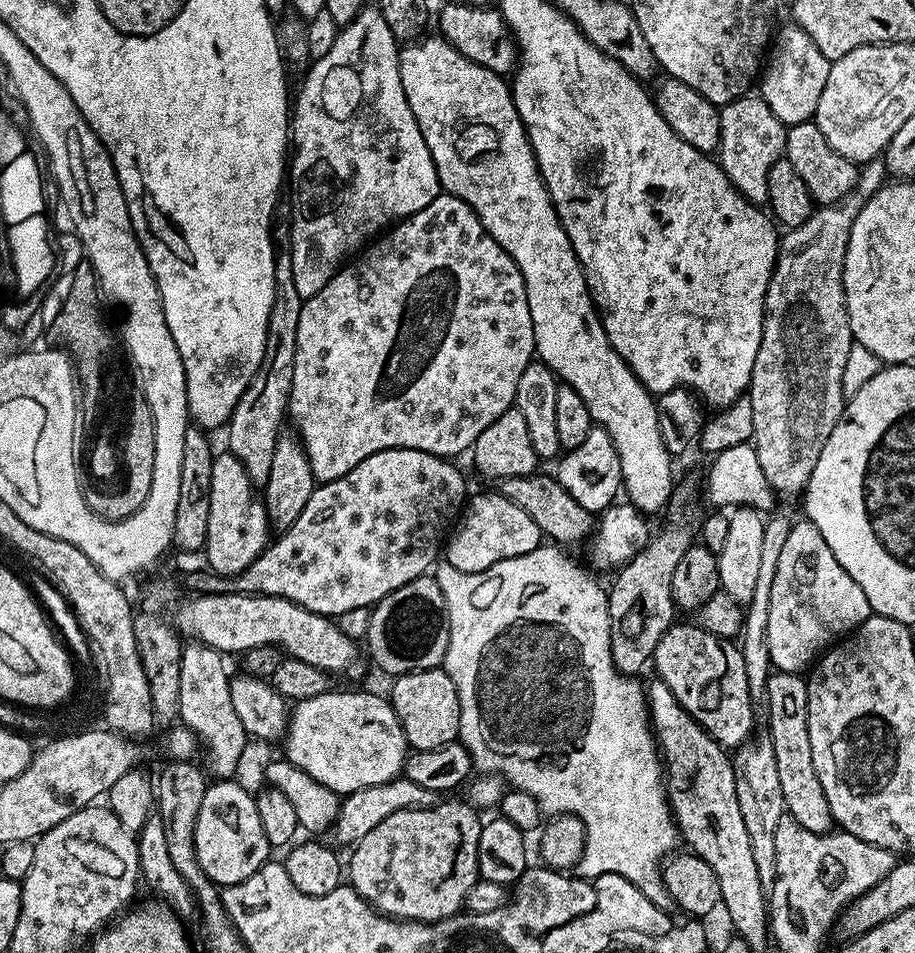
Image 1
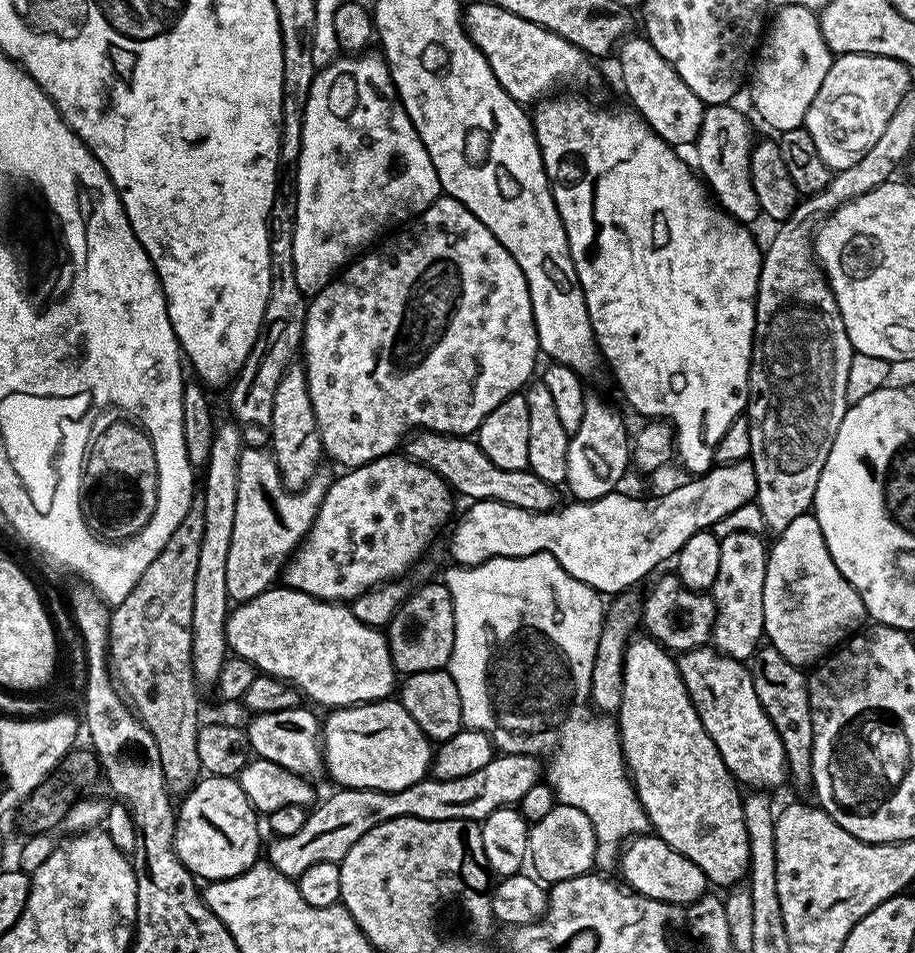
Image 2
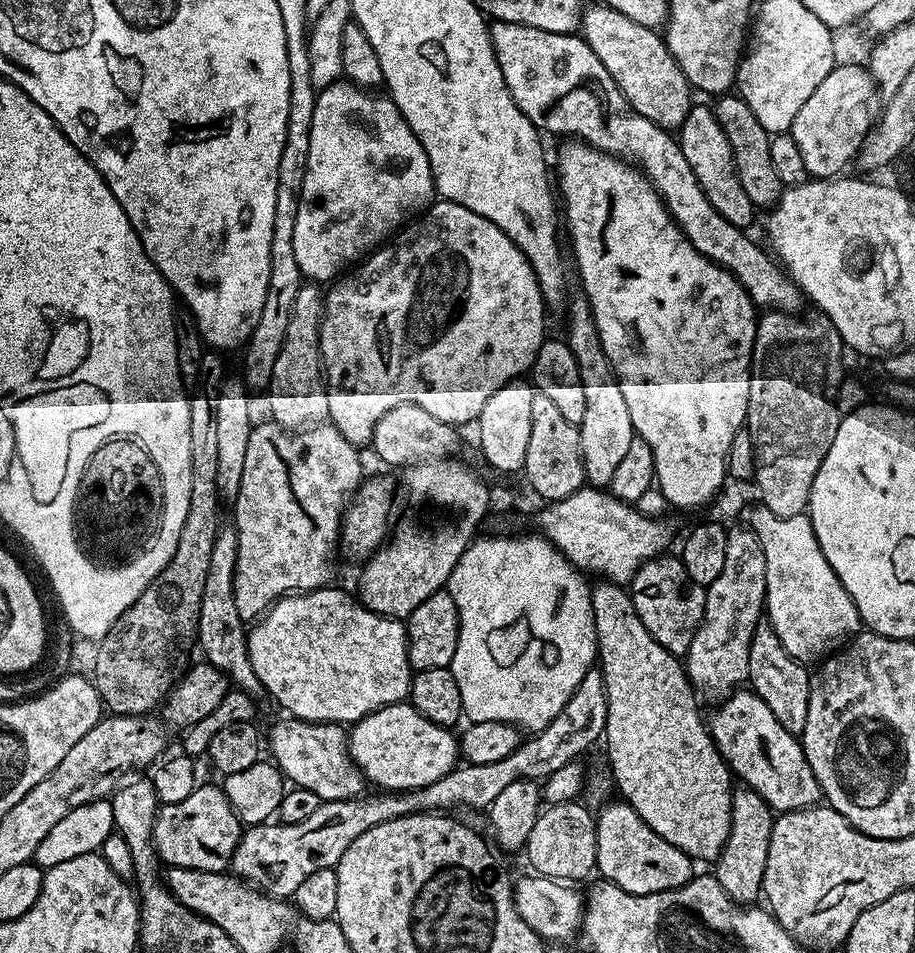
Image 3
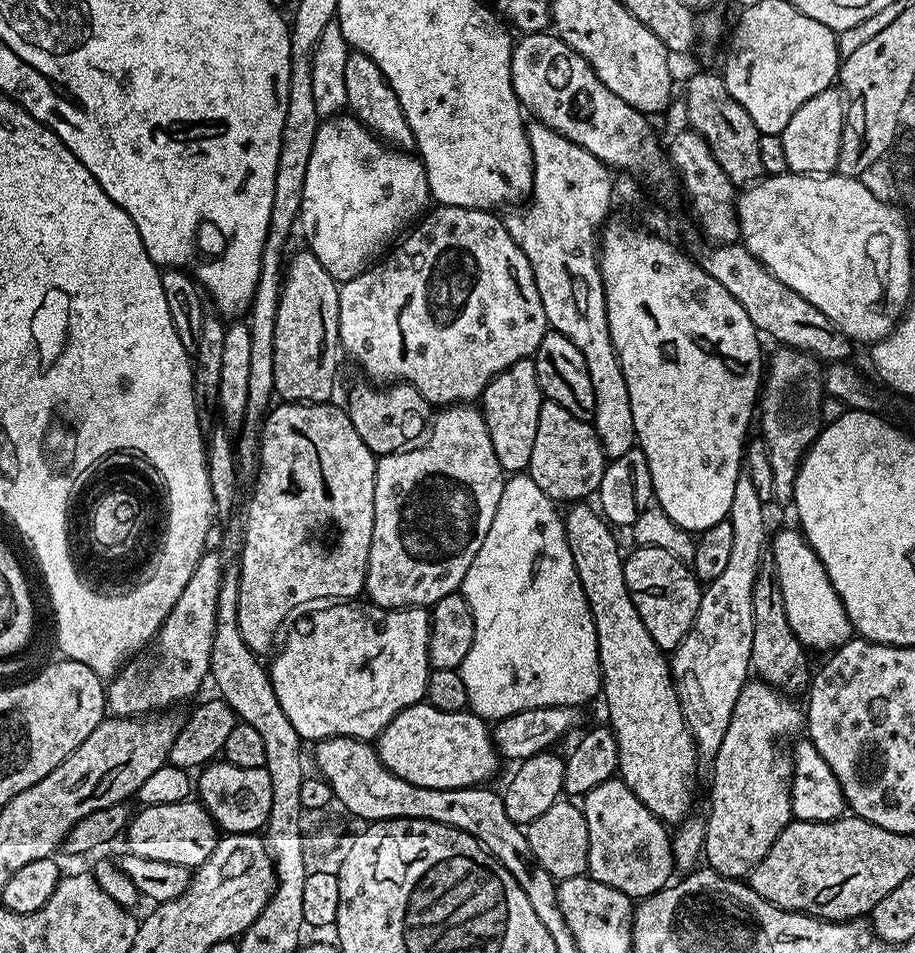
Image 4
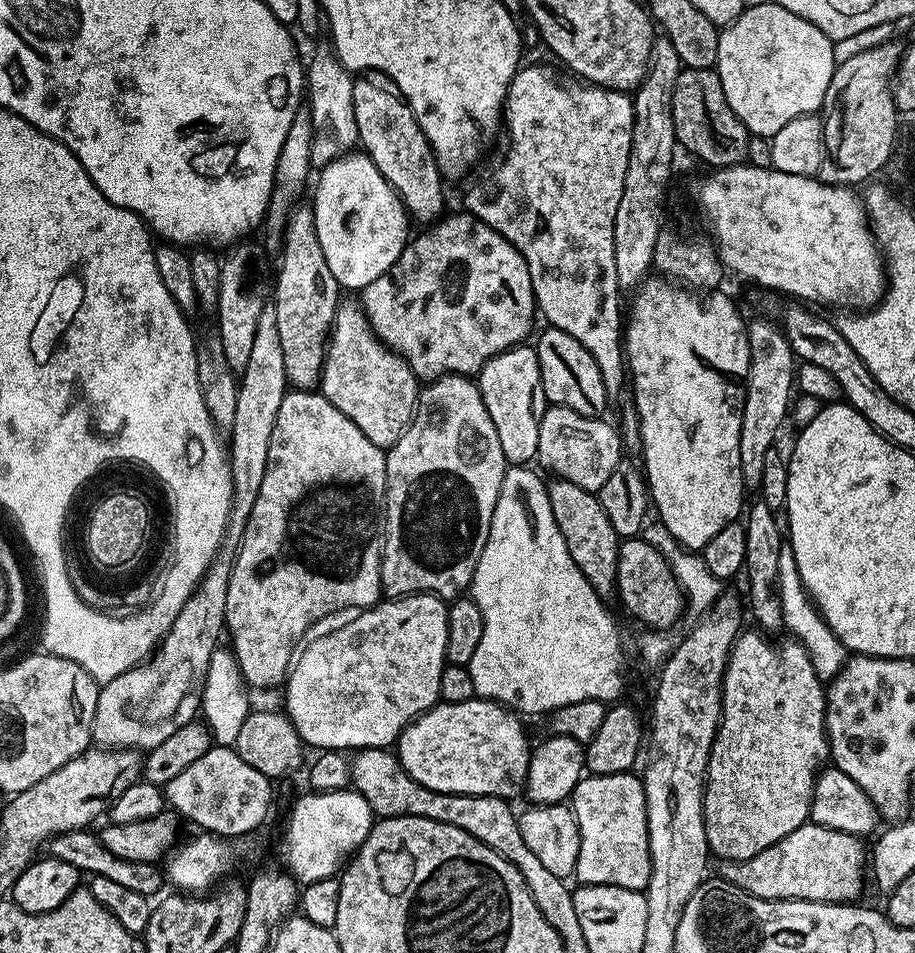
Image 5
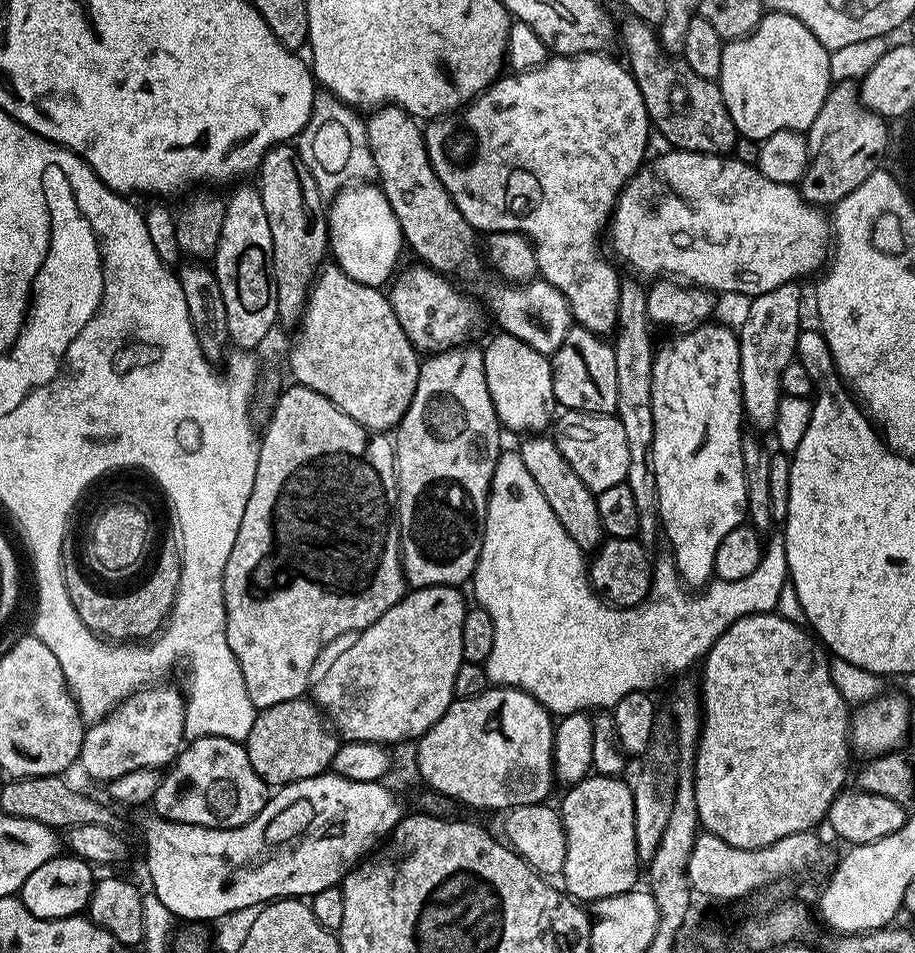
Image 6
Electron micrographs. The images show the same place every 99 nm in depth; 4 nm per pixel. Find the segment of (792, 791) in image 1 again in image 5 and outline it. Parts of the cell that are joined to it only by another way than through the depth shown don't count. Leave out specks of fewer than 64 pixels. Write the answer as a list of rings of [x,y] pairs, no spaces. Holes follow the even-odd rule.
[[[757,499],[755,503],[756,505],[753,508],[751,505],[747,509],[746,519],[743,521],[746,530],[746,558],[744,559],[743,575],[748,576],[748,600],[746,596],[746,604],[747,607],[748,604],[752,607],[752,616],[756,619],[755,627],[765,634],[773,634],[772,632],[781,631],[784,628],[782,594],[778,591],[778,550],[785,544],[786,540],[782,535],[781,521],[780,524],[776,521],[778,519],[777,513],[772,512],[770,506],[766,506],[766,502],[762,499]]]

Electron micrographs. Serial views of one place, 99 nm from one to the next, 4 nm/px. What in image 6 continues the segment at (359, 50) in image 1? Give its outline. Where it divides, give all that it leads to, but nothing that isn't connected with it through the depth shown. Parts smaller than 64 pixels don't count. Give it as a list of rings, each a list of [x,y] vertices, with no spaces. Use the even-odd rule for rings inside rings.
[[[372,182],[349,184],[347,188],[341,188],[335,196],[331,197],[326,208],[326,215],[328,217],[328,251],[335,264],[347,276],[354,278],[354,282],[362,282],[371,288],[387,285],[397,271],[396,263],[400,260],[400,251],[405,251],[406,245],[402,230],[398,226],[398,218],[394,218],[394,210],[390,210],[390,202],[386,202],[386,194]]]

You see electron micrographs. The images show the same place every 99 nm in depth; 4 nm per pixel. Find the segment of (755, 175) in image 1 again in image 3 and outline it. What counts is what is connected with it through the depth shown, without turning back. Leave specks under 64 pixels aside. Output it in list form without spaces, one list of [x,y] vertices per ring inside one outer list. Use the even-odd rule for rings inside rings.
[[[700,102],[693,103],[686,118],[678,129],[678,139],[682,154],[686,154],[686,162],[690,162],[690,170],[694,170],[694,178],[698,178],[698,186],[710,198],[710,206],[726,218],[736,228],[751,229],[752,219],[758,215],[757,209],[746,198],[746,190],[742,190],[742,182],[736,173],[736,163],[728,136],[722,130],[715,111]]]

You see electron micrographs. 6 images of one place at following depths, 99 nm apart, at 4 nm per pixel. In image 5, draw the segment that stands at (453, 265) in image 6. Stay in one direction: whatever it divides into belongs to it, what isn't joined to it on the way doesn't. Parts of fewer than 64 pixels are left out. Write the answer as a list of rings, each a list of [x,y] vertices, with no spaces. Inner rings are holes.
[[[372,78],[353,79],[354,90],[354,122],[358,126],[359,147],[371,158],[374,166],[382,170],[382,178],[390,182],[390,186],[400,196],[404,209],[409,217],[420,226],[428,226],[445,215],[444,184],[436,164],[436,155],[432,153],[426,134],[422,134],[422,126],[414,118],[410,106],[403,96],[391,87],[383,88],[375,84]]]

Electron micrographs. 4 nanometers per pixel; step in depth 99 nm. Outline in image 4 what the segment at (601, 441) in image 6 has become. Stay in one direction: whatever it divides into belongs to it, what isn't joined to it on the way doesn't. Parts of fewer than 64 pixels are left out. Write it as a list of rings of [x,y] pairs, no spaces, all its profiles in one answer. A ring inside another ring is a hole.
[[[545,399],[538,414],[538,434],[534,434],[534,450],[530,454],[530,462],[526,469],[526,475],[534,478],[534,483],[542,489],[542,494],[549,496],[553,502],[561,502],[560,500],[587,501],[591,492],[593,495],[600,491],[605,463],[604,447],[600,444],[595,427],[582,418],[574,418],[574,414],[570,414],[570,410],[562,410],[562,406],[558,406],[558,402]]]

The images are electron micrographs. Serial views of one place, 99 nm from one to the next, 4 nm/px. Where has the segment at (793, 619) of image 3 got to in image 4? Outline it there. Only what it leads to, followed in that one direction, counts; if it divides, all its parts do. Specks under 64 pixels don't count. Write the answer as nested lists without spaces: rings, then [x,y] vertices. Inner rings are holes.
[[[786,528],[780,531],[770,542],[770,554],[773,568],[779,578],[779,585],[782,586],[783,605],[786,606],[786,616],[790,628],[799,638],[800,644],[805,649],[826,650],[832,652],[840,648],[848,640],[853,639],[854,629],[838,598],[829,576],[822,566],[821,560],[814,554],[808,541],[799,529]]]

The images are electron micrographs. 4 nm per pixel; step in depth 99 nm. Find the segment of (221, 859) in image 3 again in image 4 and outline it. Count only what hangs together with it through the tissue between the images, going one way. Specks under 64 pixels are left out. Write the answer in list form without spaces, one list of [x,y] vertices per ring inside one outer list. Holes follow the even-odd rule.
[[[189,798],[172,801],[166,805],[141,807],[141,812],[131,817],[127,824],[127,851],[138,854],[138,858],[154,858],[157,862],[174,862],[186,866],[189,870],[199,868],[214,848],[218,839],[218,829],[212,815],[206,811],[199,799]]]

